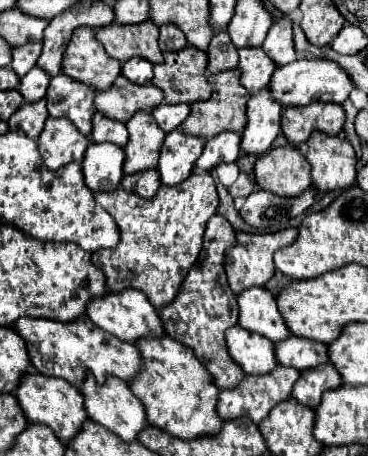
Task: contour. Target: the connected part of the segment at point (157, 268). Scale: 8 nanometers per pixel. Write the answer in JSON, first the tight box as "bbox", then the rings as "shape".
{"bbox":[92,172,218,308],"shape":[[[194,172],[182,184],[162,186],[150,200],[130,194],[124,188],[114,192],[94,192],[94,198],[108,210],[120,228],[120,242],[116,248],[96,250],[92,254],[92,262],[106,276],[108,290],[120,292],[126,288],[136,288],[146,294],[154,308],[172,302],[180,290],[184,274],[188,274],[188,270],[196,264],[204,226],[218,208],[218,194],[212,176],[208,172]]]}

